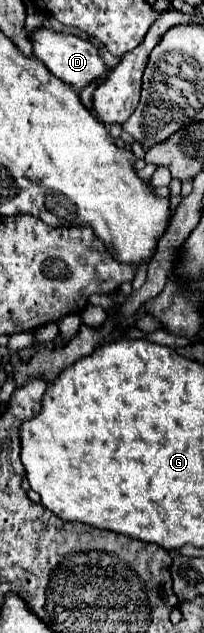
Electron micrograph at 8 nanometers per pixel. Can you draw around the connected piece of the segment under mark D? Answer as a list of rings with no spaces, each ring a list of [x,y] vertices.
[[[38,27],[36,31],[32,31],[32,47],[34,47],[34,57],[40,59],[54,77],[62,79],[64,83],[72,85],[74,89],[82,89],[88,83],[92,83],[94,79],[104,79],[108,75],[108,67],[100,59],[98,49],[90,41],[86,41],[78,35],[56,33],[52,29]]]

